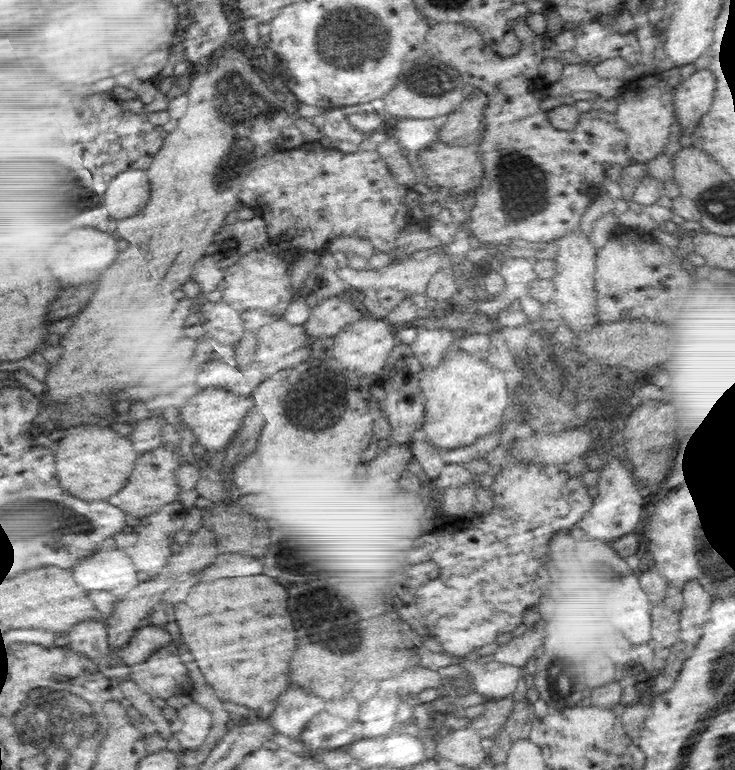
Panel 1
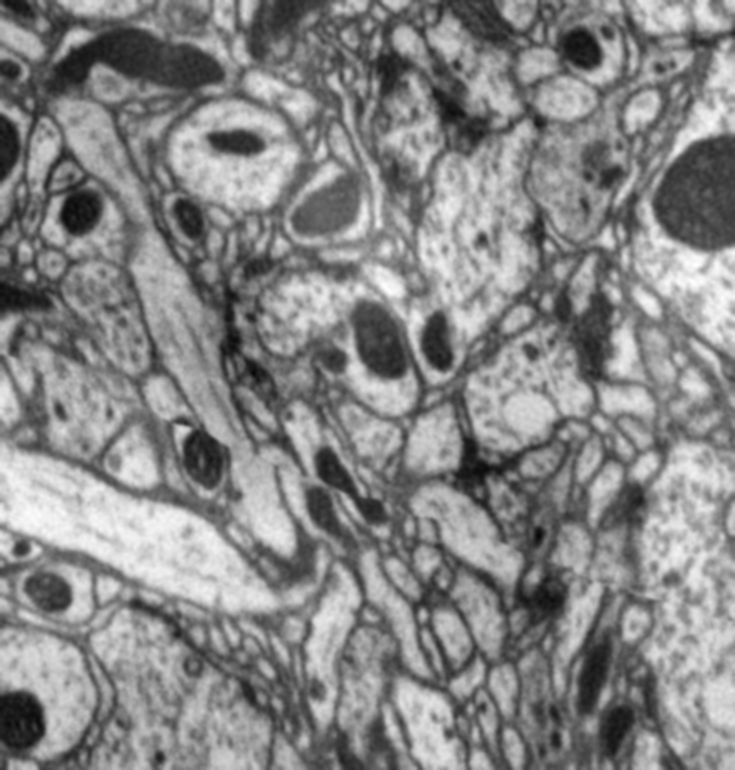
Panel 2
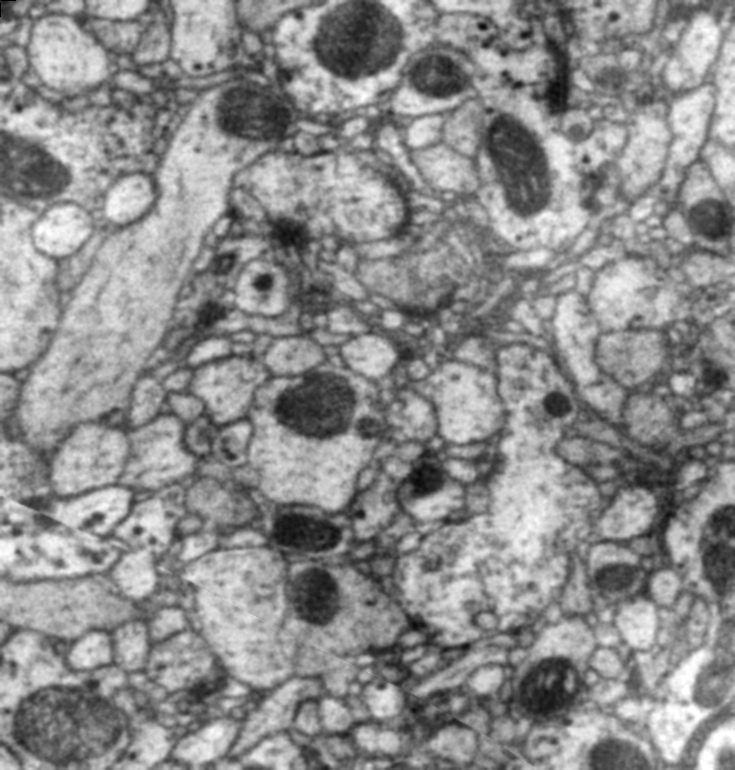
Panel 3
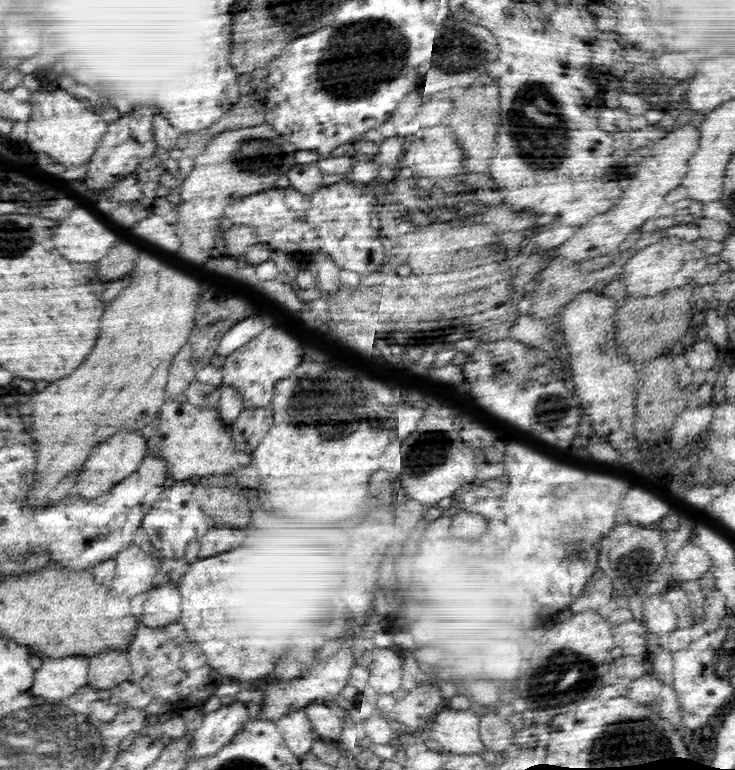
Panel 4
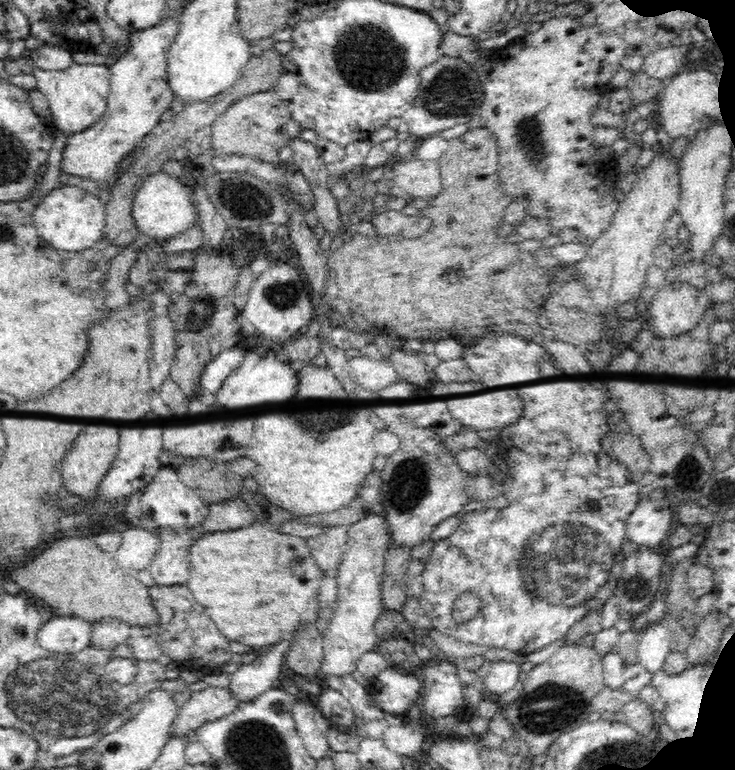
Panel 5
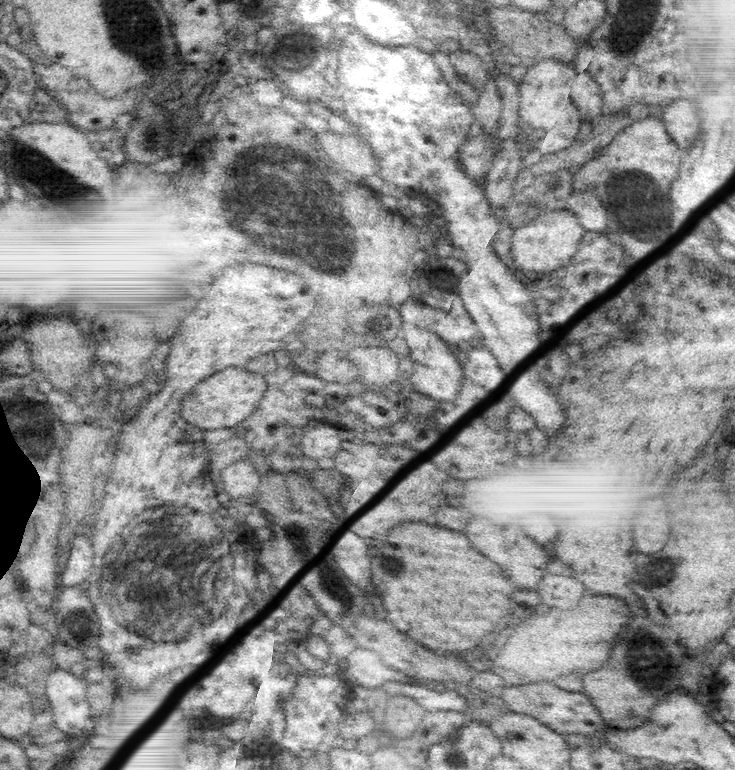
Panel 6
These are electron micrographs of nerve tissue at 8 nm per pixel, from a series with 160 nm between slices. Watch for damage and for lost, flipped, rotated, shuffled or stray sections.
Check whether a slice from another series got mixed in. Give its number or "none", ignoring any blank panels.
2

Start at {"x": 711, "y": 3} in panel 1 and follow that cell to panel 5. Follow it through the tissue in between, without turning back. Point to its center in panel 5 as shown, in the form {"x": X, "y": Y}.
{"x": 689, "y": 102}

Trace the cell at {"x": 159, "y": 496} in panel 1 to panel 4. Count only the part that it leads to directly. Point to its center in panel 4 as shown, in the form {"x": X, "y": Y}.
{"x": 191, "y": 442}

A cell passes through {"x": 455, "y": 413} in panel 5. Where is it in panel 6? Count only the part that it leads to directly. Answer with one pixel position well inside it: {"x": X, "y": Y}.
{"x": 222, "y": 401}

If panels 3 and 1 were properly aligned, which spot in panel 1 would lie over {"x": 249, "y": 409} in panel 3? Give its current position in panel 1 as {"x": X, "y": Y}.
{"x": 264, "y": 430}

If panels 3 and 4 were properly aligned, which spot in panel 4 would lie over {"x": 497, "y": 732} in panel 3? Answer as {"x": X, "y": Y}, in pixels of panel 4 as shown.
{"x": 510, "y": 724}

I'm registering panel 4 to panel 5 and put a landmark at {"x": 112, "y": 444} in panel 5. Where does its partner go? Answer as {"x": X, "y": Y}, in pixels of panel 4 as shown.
{"x": 126, "y": 461}

